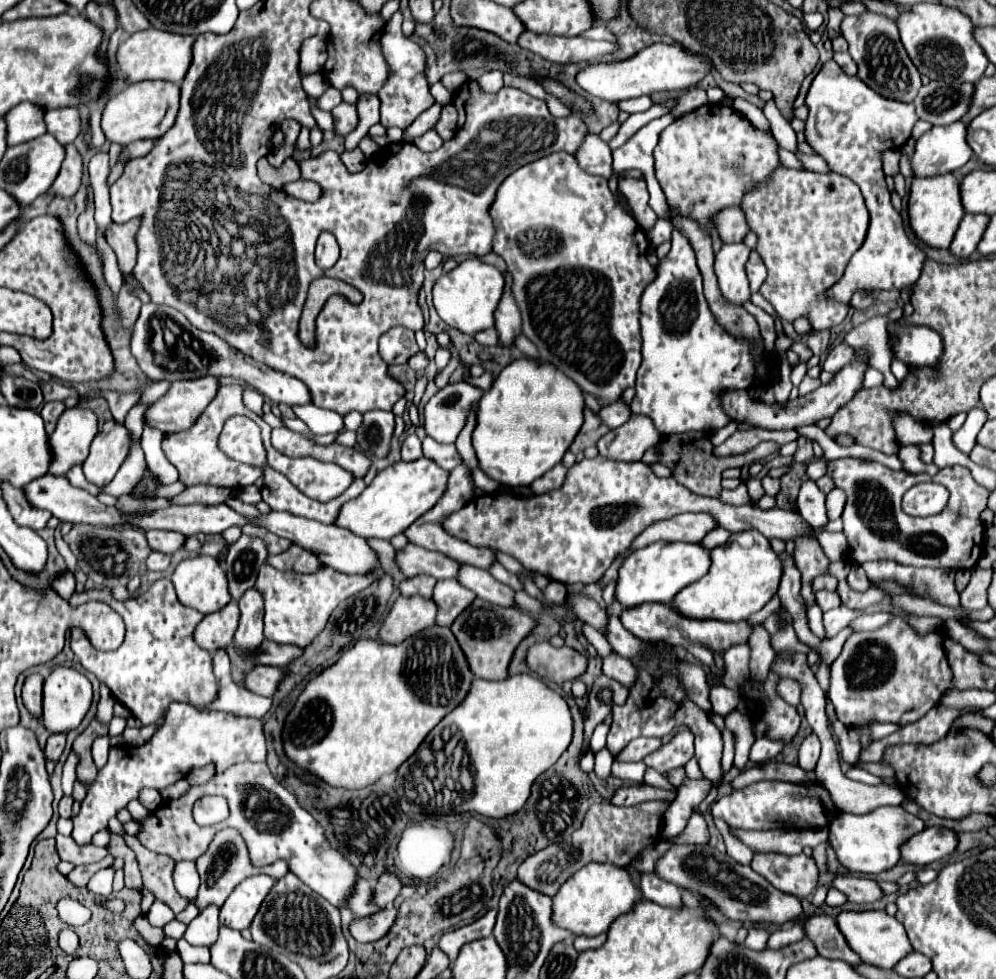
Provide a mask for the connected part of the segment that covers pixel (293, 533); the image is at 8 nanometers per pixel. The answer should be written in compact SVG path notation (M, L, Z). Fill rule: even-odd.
M278 511L262 515L260 519L256 519L256 523L264 525L266 529L270 529L272 533L276 533L280 537L290 539L296 545L302 545L304 549L310 549L314 555L318 555L320 561L324 561L324 565L328 565L340 573L368 575L368 573L376 571L380 565L378 553L366 543L366 539L362 539L362 537L358 537L358 535L354 535L348 529L342 529L338 525L324 525L320 521L294 517L290 513L278 513Z

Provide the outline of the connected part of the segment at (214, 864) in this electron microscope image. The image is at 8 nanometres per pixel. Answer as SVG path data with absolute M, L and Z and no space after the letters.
M222 829L216 833L214 841L210 843L208 851L196 861L196 867L198 867L198 873L200 873L200 889L198 889L198 895L196 895L196 907L202 911L206 909L208 905L216 905L220 907L228 895L234 891L234 887L244 881L246 877L252 877L252 875L268 875L268 877L282 877L288 873L286 869L286 861L276 861L272 865L266 865L266 867L254 867L250 863L250 857L248 857L248 849L240 837L240 833L236 829Z

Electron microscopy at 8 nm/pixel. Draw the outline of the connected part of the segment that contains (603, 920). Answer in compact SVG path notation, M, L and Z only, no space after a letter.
M590 863L574 873L574 877L570 877L570 881L566 881L552 897L552 923L560 929L568 929L574 933L574 937L596 937L600 933L606 933L612 921L622 913L628 913L640 897L640 887L632 883L626 869Z

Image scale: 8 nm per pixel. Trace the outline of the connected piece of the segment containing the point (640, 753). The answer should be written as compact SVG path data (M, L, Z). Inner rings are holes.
M638 737L634 741L630 741L616 757L616 761L642 761L648 753L652 753L654 749L658 749L662 743L660 739L646 739L646 737Z

